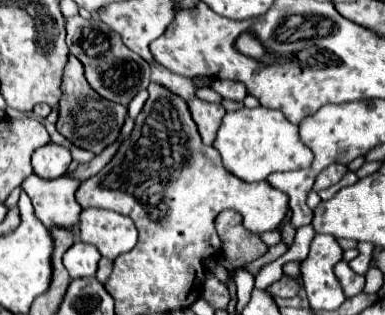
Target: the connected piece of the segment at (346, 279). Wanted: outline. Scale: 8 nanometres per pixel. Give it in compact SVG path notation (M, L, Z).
M341 261L341 263L335 265L335 275L337 275L337 279L339 279L339 283L341 283L341 287L343 287L343 291L345 291L347 297L353 297L353 295L357 295L357 293L363 291L365 277L359 275L359 273L355 273L349 267L347 261Z

